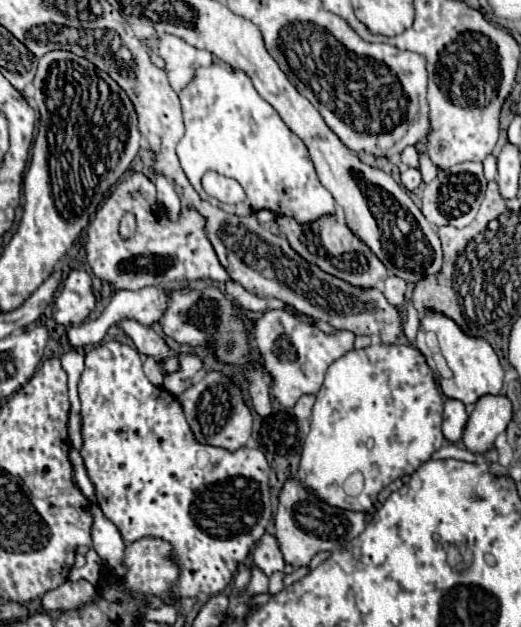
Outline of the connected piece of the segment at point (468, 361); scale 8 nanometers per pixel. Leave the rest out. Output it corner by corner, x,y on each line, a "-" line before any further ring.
436,312
424,314
420,318
420,328
424,332
434,332
438,336
438,344
440,344
442,356
446,358
450,370
454,372
454,376
450,380
444,380
438,372
434,372
434,376
438,378
438,384
440,384
442,392
448,398
460,400
464,406
472,406
472,404
476,404
486,394
498,396
502,392
504,370
500,366
500,360
498,360
496,352
492,350
492,346
484,338
470,338
470,336
466,336
456,326
456,322
452,322
450,318
444,318
442,314
436,314

